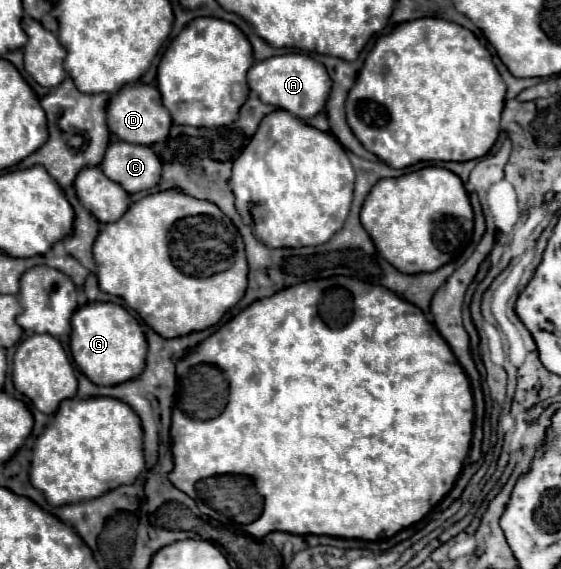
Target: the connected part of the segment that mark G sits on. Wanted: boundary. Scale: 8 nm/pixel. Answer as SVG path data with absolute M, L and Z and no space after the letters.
M86 303L74 311L70 353L78 369L96 385L118 385L138 377L146 365L146 337L140 323L116 303Z

